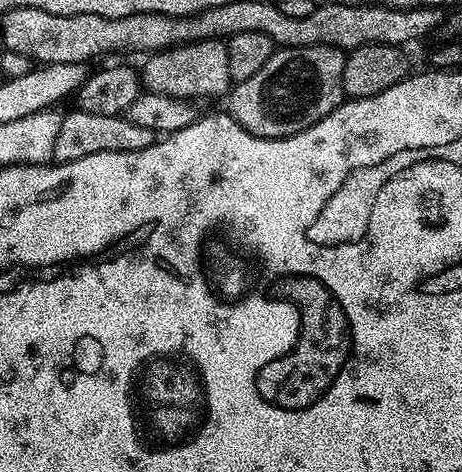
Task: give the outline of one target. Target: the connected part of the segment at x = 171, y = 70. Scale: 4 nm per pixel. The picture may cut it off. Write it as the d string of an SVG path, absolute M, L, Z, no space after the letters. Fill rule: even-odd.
M220 38L170 46L167 50L148 55L144 62L145 67L140 67L139 74L143 79L144 89L154 94L202 100L201 98L217 98L221 93L224 95L231 86L227 68L227 48Z

